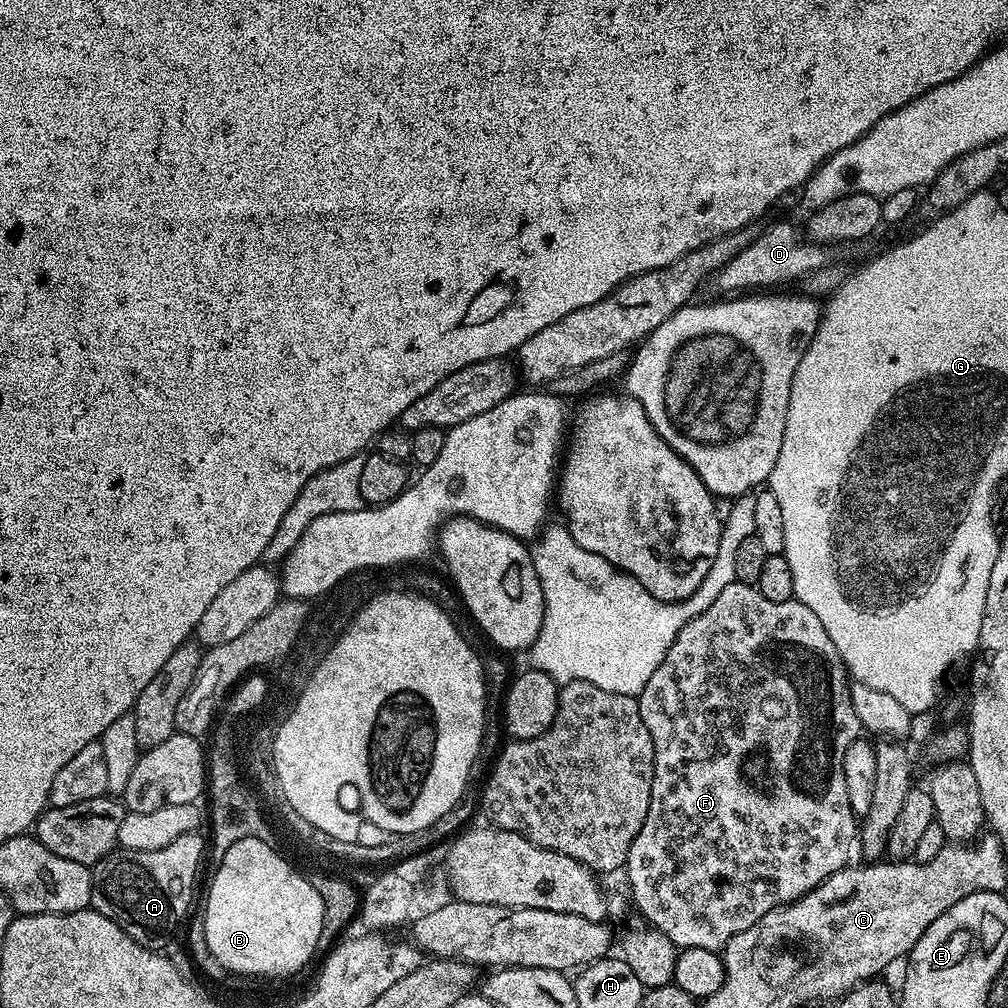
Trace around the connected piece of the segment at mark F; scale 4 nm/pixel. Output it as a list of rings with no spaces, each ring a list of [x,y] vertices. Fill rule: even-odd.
[[[739,582],[731,584],[726,586],[726,590],[722,590],[722,594],[718,594],[718,598],[714,598],[714,602],[710,602],[706,611],[698,614],[682,628],[678,638],[674,638],[666,658],[660,663],[658,670],[654,670],[654,674],[650,674],[650,682],[646,682],[646,686],[639,694],[642,722],[646,722],[646,730],[650,730],[654,742],[654,778],[650,786],[650,810],[646,810],[646,822],[642,822],[642,830],[638,830],[638,838],[634,838],[634,842],[630,846],[626,873],[628,872],[628,884],[632,887],[632,900],[636,903],[637,910],[641,912],[637,913],[651,927],[656,928],[662,934],[666,934],[666,938],[670,938],[670,942],[674,942],[677,949],[705,948],[711,952],[723,950],[730,942],[730,938],[734,938],[734,934],[742,934],[742,930],[750,930],[750,926],[754,926],[754,922],[758,922],[763,916],[774,911],[775,908],[783,908],[786,904],[793,904],[796,900],[800,900],[807,892],[814,890],[823,880],[830,878],[839,868],[843,868],[849,863],[848,855],[851,854],[852,848],[854,852],[854,845],[858,840],[858,817],[852,810],[850,794],[846,794],[846,770],[842,770],[842,762],[846,758],[846,750],[861,735],[862,729],[858,722],[858,714],[854,714],[854,706],[852,705],[850,673],[845,668],[834,642],[830,642],[830,634],[826,634],[827,626],[814,615],[814,610],[810,610],[810,606],[806,606],[798,599],[793,598],[786,602],[770,602],[769,599],[762,596],[756,586]],[[759,748],[764,748],[765,754],[768,755],[768,772],[772,775],[772,789],[768,792],[769,796],[764,792],[759,792],[756,788],[751,788],[748,785],[747,778],[744,777],[744,763]]]

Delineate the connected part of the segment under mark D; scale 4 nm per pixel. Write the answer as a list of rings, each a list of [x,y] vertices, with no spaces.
[[[772,224],[761,236],[757,235],[751,244],[747,244],[741,252],[720,271],[715,273],[714,281],[724,294],[740,294],[745,290],[770,290],[774,284],[784,284],[787,280],[803,281],[805,276],[825,267],[829,263],[829,249],[823,244],[806,238],[792,224]]]

